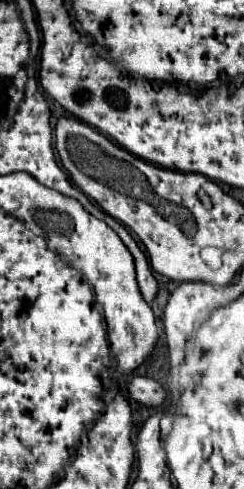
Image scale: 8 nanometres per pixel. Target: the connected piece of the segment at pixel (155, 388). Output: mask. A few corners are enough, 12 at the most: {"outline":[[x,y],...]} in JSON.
{"outline":[[134,377],[130,395],[146,407],[162,407],[164,387],[150,377]]}

